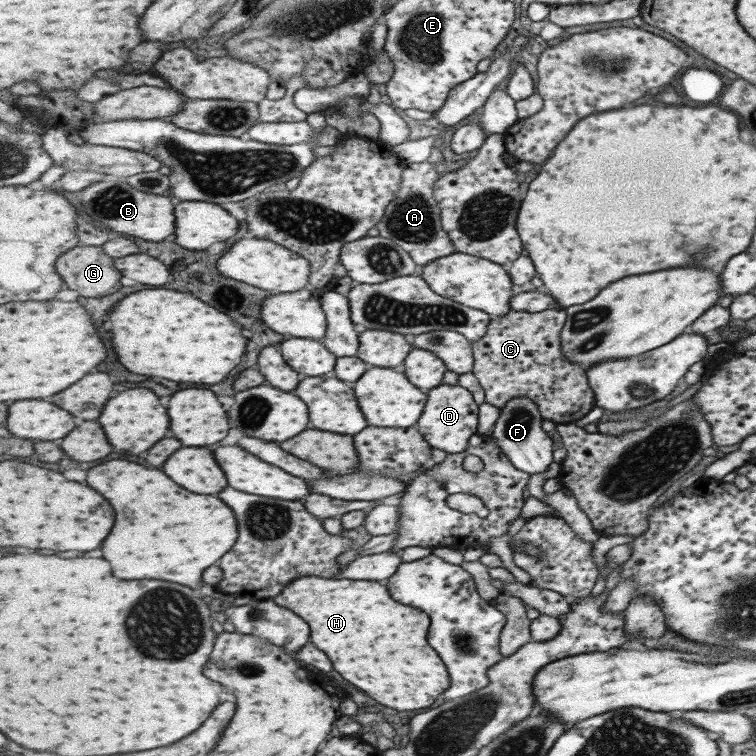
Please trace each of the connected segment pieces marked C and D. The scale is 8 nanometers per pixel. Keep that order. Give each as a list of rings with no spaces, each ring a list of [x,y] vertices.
[[[565,308],[525,312],[511,309],[507,315],[492,317],[490,330],[474,343],[474,373],[486,389],[486,402],[503,410],[517,396],[535,400],[542,418],[558,423],[576,423],[596,406],[586,369],[567,360],[562,332],[568,312]]]
[[[445,383],[428,393],[427,408],[417,424],[419,431],[433,448],[441,449],[447,454],[465,452],[470,446],[471,437],[479,434],[480,404],[474,399],[474,393],[460,384]]]

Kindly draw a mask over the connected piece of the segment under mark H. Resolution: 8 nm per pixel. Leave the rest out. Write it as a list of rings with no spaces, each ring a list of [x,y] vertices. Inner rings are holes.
[[[306,576],[294,580],[285,587],[275,598],[280,606],[293,610],[303,616],[313,630],[313,644],[327,652],[329,658],[335,662],[335,670],[365,690],[371,698],[385,706],[393,706],[395,710],[421,710],[429,708],[437,702],[437,698],[451,686],[451,678],[447,672],[445,662],[439,654],[429,646],[427,636],[431,628],[431,618],[427,612],[419,608],[411,608],[399,604],[391,598],[385,586],[372,580],[330,579],[327,577]]]

